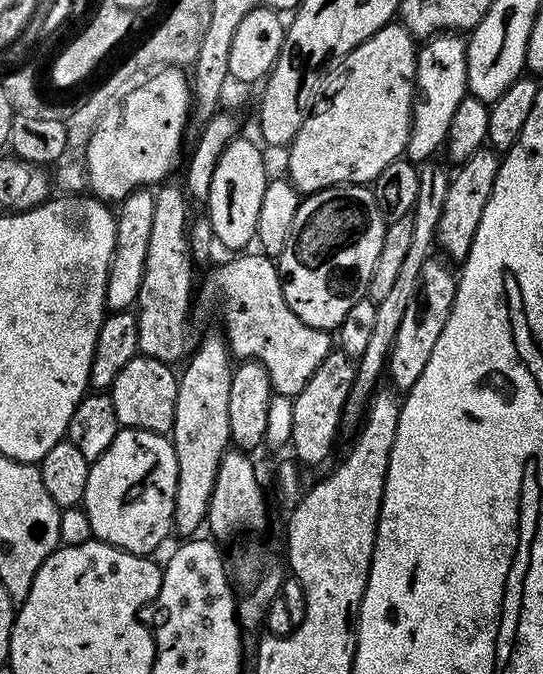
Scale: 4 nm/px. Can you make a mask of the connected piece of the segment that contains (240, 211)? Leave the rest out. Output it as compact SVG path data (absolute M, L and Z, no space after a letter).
M237 138L229 142L222 158L218 158L218 166L214 170L206 201L206 215L212 227L213 237L219 243L221 240L228 248L240 248L236 250L247 249L244 247L248 243L251 245L256 239L258 210L262 207L262 194L266 194L266 186L270 179L270 173L264 169L261 145L253 140Z

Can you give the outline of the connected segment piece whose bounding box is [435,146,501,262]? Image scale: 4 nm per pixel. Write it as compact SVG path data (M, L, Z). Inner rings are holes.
M485 146L470 154L470 158L466 158L466 162L462 162L455 169L456 172L451 173L446 202L442 202L442 218L438 218L435 241L439 251L449 261L462 262L468 256L478 222L482 222L482 210L486 210L486 202L494 190L494 178L498 178L500 162L501 157L491 147Z

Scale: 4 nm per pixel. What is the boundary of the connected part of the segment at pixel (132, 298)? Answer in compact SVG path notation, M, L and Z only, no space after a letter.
M137 190L125 196L119 201L115 218L116 245L106 282L106 305L112 312L123 312L135 305L142 286L144 263L150 246L150 225L154 223L153 193L148 190Z

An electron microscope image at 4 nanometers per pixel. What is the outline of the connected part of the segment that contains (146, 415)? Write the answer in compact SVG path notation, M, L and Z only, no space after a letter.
M137 354L133 360L126 362L126 366L122 366L122 370L118 370L118 378L114 378L110 395L114 402L114 414L121 428L137 428L161 434L171 433L174 426L174 406L178 402L178 376L175 371L172 373L172 368L171 363Z

